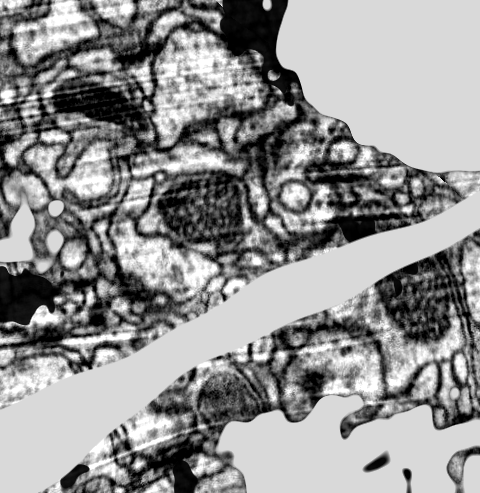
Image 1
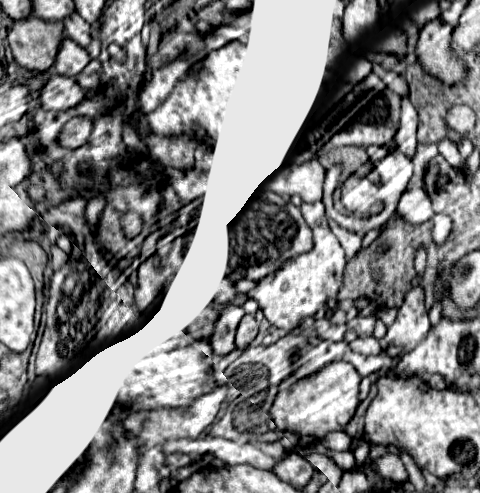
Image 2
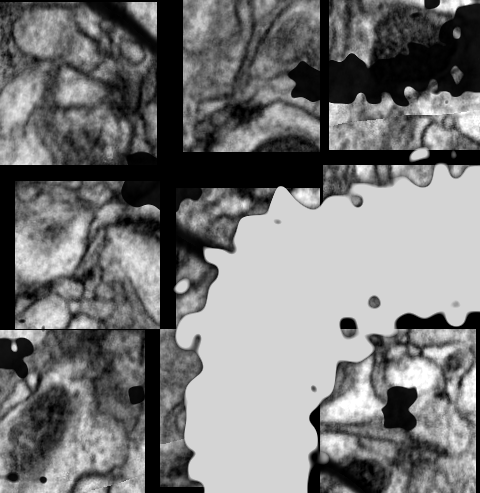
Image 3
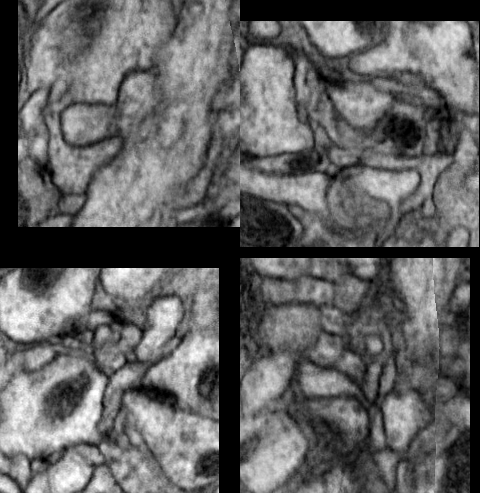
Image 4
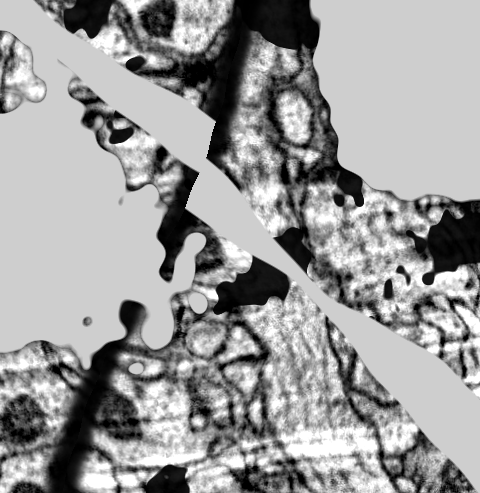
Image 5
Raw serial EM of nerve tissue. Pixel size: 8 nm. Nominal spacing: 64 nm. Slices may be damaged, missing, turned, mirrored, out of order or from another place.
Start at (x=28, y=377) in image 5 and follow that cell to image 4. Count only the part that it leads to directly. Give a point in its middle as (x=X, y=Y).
(x=203, y=376)

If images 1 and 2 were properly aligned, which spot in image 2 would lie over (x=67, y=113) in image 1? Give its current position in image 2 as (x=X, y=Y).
(x=372, y=124)

